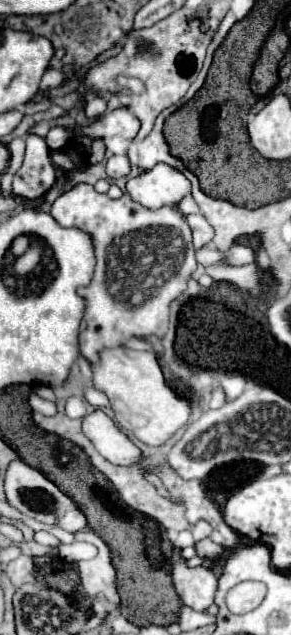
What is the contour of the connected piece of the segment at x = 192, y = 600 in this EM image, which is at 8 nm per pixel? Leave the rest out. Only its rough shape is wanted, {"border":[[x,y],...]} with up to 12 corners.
{"border":[[172,552],[172,578],[182,602],[198,612],[214,604],[218,578],[202,566],[188,568]]}

